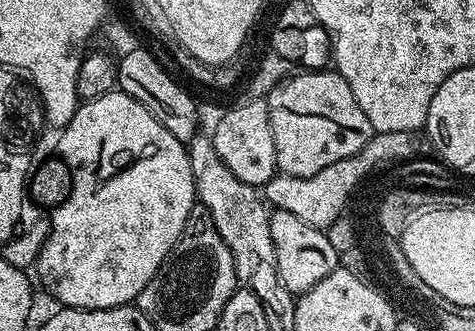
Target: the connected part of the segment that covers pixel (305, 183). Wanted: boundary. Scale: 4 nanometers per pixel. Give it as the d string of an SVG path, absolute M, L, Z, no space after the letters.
M396 130L395 132L375 132L370 137L369 142L361 148L355 156L344 158L340 162L332 162L332 166L324 166L324 170L320 170L311 176L288 176L285 174L276 174L264 186L264 196L268 201L269 207L274 210L288 210L288 214L296 214L296 218L300 218L300 222L308 222L308 226L326 230L327 221L334 218L335 212L341 207L342 199L345 194L353 188L354 182L358 180L366 169L370 168L375 161L388 160L397 156L408 156L410 153L419 153L424 149L424 140L418 132L405 132L404 130Z

